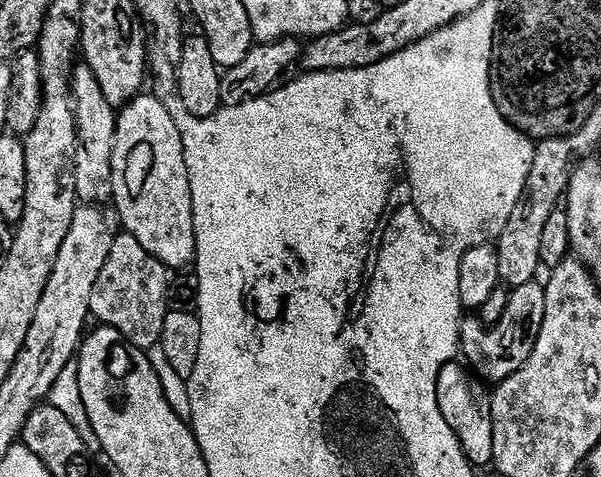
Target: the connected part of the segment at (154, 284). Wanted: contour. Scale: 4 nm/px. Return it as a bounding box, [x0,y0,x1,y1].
[91,232,170,351]

